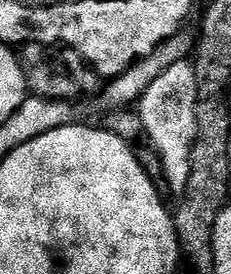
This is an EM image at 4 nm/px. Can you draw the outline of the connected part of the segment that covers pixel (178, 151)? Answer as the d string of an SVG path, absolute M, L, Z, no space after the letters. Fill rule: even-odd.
M185 59L166 67L138 102L138 112L147 140L156 150L162 163L164 181L176 192L183 194L190 179L190 155L196 138L196 67Z

